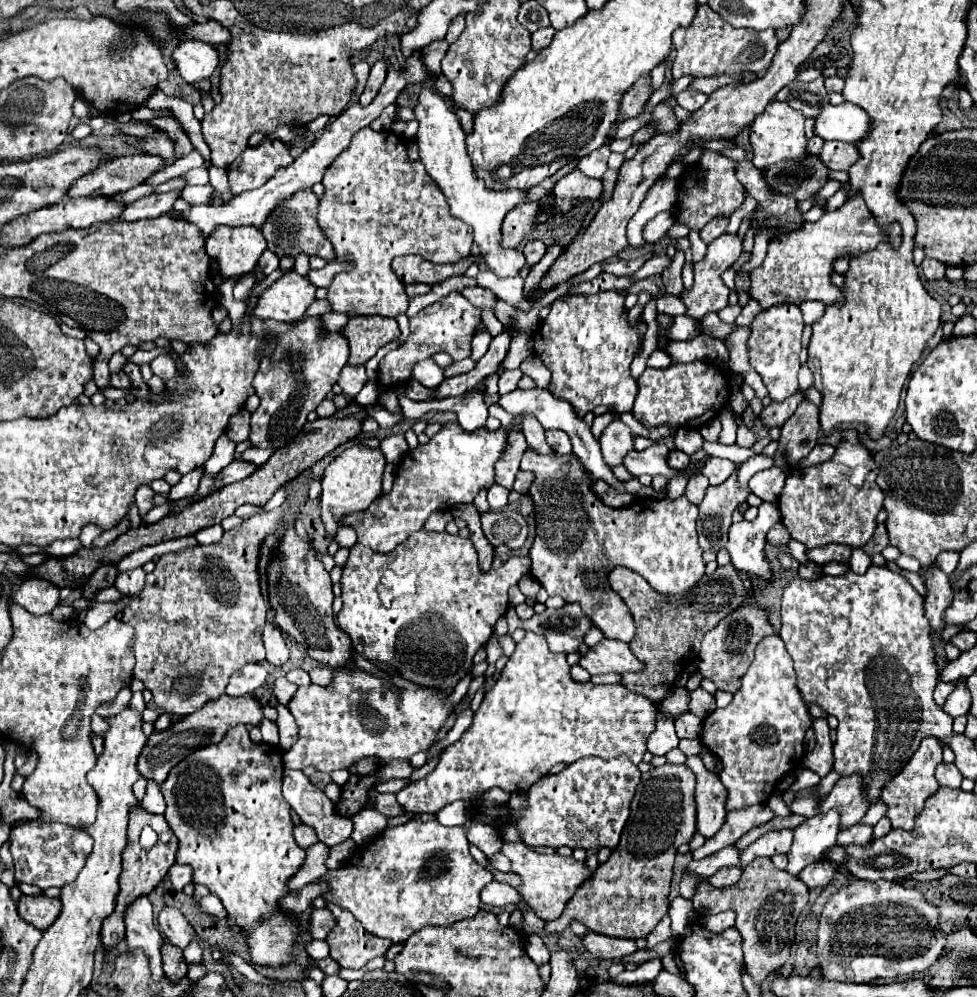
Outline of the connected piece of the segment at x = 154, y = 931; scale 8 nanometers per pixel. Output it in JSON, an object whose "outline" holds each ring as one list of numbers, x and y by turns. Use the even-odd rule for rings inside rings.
{"outline":[[139,897,133,905,129,905,125,915,125,927,127,927,125,939,129,943,129,949,131,951,141,949,149,959,151,977,155,977,155,981,161,981,165,975,161,969,161,947,165,937,153,923,151,903,147,897]]}

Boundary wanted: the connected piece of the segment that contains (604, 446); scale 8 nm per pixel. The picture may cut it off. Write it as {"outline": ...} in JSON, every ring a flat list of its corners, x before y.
{"outline":[[615,419,611,421,601,437,599,437,599,445,601,445,601,451,603,451,603,459,609,467,615,467,615,465,621,465,623,457,633,451,633,435,631,435,631,429]]}

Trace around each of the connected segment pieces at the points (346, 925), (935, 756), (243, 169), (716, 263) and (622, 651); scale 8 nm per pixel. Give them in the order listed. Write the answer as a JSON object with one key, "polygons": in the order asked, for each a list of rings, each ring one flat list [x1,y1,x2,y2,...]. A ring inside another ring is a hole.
{"polygons":[[[327,903,327,909,335,917,335,927,325,941,329,943,329,955,337,961,337,965,361,969,371,959,385,955,391,947,391,941,367,933,367,929,363,929,363,925,347,913,347,909,339,909,335,903]],[[927,737,921,741,919,749,915,751,915,755,907,761,907,765,883,787,883,797,881,801,887,805,887,817,891,821,893,829,907,829,911,831,913,827,913,819,921,813,927,797,931,793,937,793,939,783,935,779,935,767,941,763,941,745,935,737]],[[265,139,257,147,247,147,227,167,229,189,233,195,239,195,249,189,257,189,265,181,269,181,277,169,286,167,293,161,286,144,277,139]],[[725,233,721,237,717,237,713,243,709,243,709,251,705,255,703,261,695,263,695,281,693,281,693,287,689,291,683,291,679,297,681,301,685,303,687,311,685,315,695,319,695,321,701,321,707,313,717,313,719,309,723,309,727,305,727,297,729,297,729,287,723,283,721,275,725,269,729,269,741,255,741,239,737,235,731,235,731,233]],[[603,639,595,647,591,647,585,655,581,655,579,665,589,675,599,675,599,673,623,675,627,671,643,669,643,663,631,653,629,645,613,639]]]}

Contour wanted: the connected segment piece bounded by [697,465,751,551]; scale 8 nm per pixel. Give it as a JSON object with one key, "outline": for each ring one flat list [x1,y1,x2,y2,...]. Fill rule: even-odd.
{"outline":[[735,465,733,475,717,487,709,487,701,505,699,505,699,519,697,519,697,535,701,549,719,551,727,543,727,529,731,525,733,511,741,503,747,501,751,489,741,489,737,483,737,469]]}

